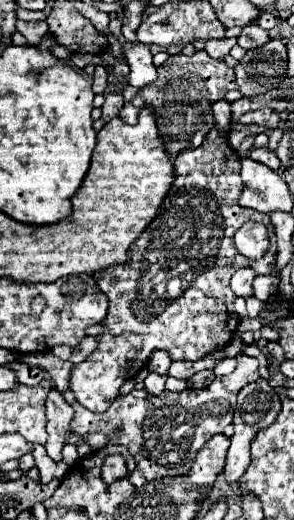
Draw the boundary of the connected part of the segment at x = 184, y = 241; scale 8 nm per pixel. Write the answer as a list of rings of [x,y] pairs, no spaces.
[[[214,128],[206,136],[206,142],[202,142],[202,148],[186,150],[186,154],[178,154],[174,158],[174,186],[166,194],[158,210],[160,214],[130,246],[130,256],[124,264],[112,264],[94,274],[98,288],[110,300],[108,316],[104,320],[106,330],[98,338],[98,348],[94,354],[76,364],[70,378],[70,390],[74,390],[76,400],[92,412],[101,413],[110,407],[120,392],[120,386],[146,366],[152,350],[168,350],[172,360],[200,360],[208,352],[222,350],[230,342],[240,322],[240,316],[232,306],[236,298],[236,294],[230,290],[232,274],[242,266],[250,266],[258,274],[268,274],[270,266],[274,264],[276,244],[270,244],[270,250],[260,260],[242,256],[234,244],[234,232],[244,222],[262,222],[264,226],[270,226],[270,232],[274,230],[268,214],[262,214],[254,208],[242,208],[238,204],[242,194],[240,156],[228,146],[226,134],[228,132]]]

